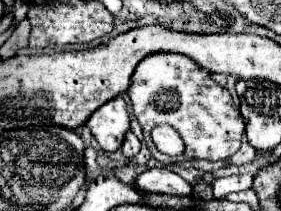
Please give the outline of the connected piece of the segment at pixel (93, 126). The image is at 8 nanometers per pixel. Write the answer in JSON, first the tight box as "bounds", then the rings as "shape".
{"bounds":[86,98,130,152],"shape":[[[112,98],[108,104],[98,108],[86,124],[104,152],[118,150],[124,142],[126,132],[130,130],[130,116],[124,98]]]}

